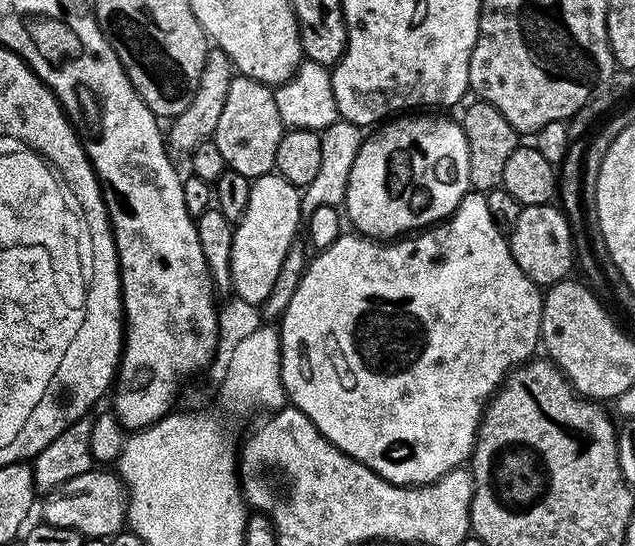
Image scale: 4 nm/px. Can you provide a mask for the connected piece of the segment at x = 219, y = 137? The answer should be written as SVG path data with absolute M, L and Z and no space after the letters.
M235 76L228 87L228 99L224 99L224 111L220 111L220 123L216 123L212 138L216 147L220 147L220 155L224 155L226 168L251 179L271 172L276 163L276 151L280 147L283 132L284 126L276 107L274 89L263 81Z

